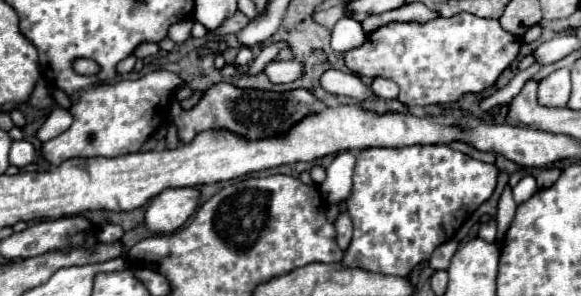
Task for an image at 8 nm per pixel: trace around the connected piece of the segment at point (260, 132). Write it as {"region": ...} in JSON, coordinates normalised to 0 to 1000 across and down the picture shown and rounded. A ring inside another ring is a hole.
{"region":[[[375,280],[361,294],[348,321],[341,355],[327,375],[317,375],[306,341],[296,341],[293,395],[303,409],[306,470],[313,483],[327,483],[344,443],[386,436],[386,429],[427,470],[448,470],[448,463],[468,463],[468,456],[492,449],[506,416],[513,416],[520,395],[537,382],[534,355],[544,341],[547,334],[530,301],[468,314],[468,307],[441,307],[441,301],[410,301],[396,280]]]}

